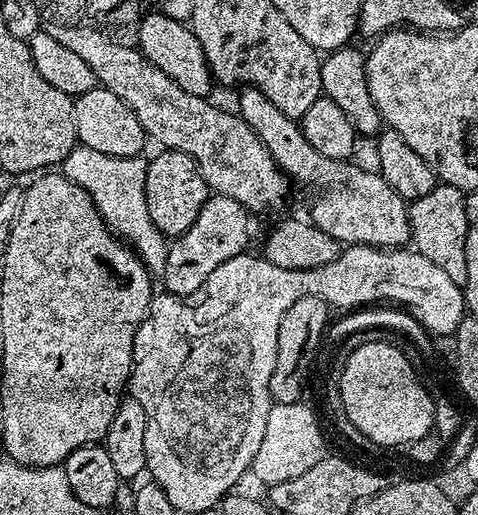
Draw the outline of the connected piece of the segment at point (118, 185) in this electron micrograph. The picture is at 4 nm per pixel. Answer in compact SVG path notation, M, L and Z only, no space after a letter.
M77 145L65 157L61 164L61 173L69 181L81 185L85 193L97 205L101 217L107 222L112 232L118 233L129 244L132 251L142 259L143 264L152 276L162 277L165 273L168 240L159 232L157 225L149 217L149 205L145 205L145 173L148 160L143 157L122 159L109 157L105 153L97 153L97 149L89 149Z

